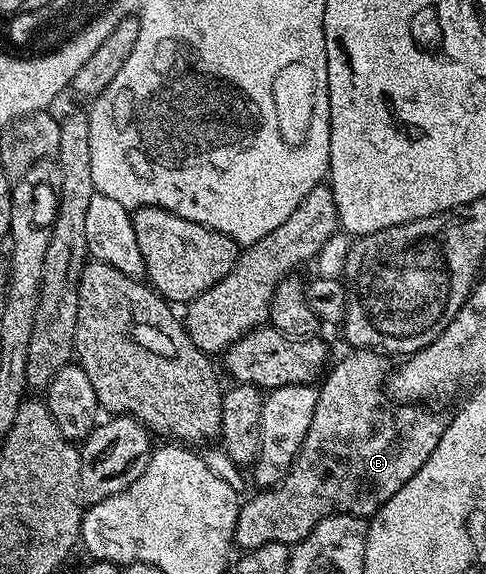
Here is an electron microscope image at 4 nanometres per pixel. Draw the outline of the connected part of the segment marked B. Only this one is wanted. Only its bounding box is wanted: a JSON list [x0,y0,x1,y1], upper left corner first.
[234,350,443,550]

